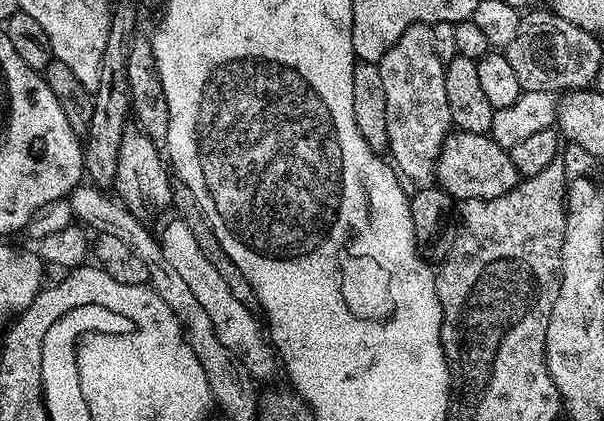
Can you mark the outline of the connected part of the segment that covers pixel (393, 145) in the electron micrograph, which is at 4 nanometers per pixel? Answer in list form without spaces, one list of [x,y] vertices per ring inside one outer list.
[[[415,24],[386,50],[379,62],[382,83],[386,89],[386,134],[388,135],[387,151],[392,152],[390,160],[398,169],[401,177],[409,176],[416,182],[428,182],[433,179],[436,170],[436,160],[440,156],[440,147],[453,131],[454,125],[450,118],[450,106],[446,102],[446,78],[444,65],[434,54],[434,34],[426,24]]]

